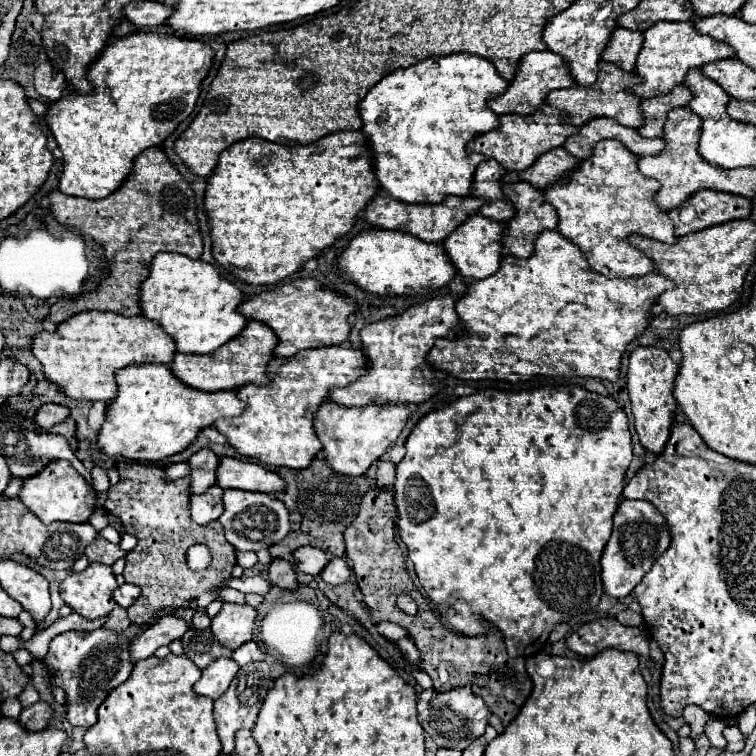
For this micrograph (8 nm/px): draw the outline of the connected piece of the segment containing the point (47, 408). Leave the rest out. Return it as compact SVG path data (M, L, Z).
M44 404L36 416L34 416L34 422L42 428L42 430L48 430L60 422L64 422L66 418L70 416L70 410L66 406L60 406L60 404Z

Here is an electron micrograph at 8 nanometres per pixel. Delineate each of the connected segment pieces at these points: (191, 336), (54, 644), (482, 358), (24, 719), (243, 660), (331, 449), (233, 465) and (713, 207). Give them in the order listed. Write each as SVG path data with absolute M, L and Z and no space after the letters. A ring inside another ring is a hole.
M158 254L152 260L150 276L144 280L140 294L142 314L148 320L160 322L174 338L178 352L186 354L210 354L238 336L248 322L238 312L242 300L242 290L226 280L212 264L182 254Z
M98 628L94 632L82 632L82 630L70 630L64 634L58 634L56 638L52 638L50 642L50 650L44 658L44 664L48 668L46 678L50 680L46 686L60 686L66 692L66 720L72 726L82 726L82 728L90 728L96 724L96 710L102 704L102 700L106 700L106 696L120 686L124 680L128 680L134 664L130 660L130 640L122 642L122 632L112 632L112 630L104 630Z
M544 230L536 238L536 250L530 258L504 256L496 274L474 280L468 286L468 294L456 304L456 312L466 324L464 336L460 334L456 340L436 340L428 354L428 362L434 368L464 380L504 380L518 384L528 382L534 376L588 376L616 382L626 346L650 326L652 306L658 296L670 288L674 288L674 282L658 272L640 278L606 278L588 268L588 262L576 244L556 230Z
M36 702L32 706L22 708L22 714L18 718L18 722L28 730L28 732L38 732L44 730L48 726L48 720L52 718L52 708L46 702Z
M248 642L248 644L240 646L240 648L236 648L236 650L234 650L234 654L232 654L232 658L236 660L236 664L238 664L238 666L244 666L244 664L248 664L248 662L264 660L264 658L266 658L266 654L256 646L256 642Z
M326 400L316 412L314 426L324 446L326 460L330 462L334 472L348 476L362 476L396 442L410 414L412 412L408 404L384 404L384 406L370 404L362 408L346 408Z
M220 458L218 466L218 484L226 488L252 490L252 492L284 492L286 482L272 470L256 462L244 462L238 458Z
M700 190L688 198L680 208L670 210L670 218L676 228L676 236L688 236L710 226L718 226L730 220L748 218L752 200L718 190Z

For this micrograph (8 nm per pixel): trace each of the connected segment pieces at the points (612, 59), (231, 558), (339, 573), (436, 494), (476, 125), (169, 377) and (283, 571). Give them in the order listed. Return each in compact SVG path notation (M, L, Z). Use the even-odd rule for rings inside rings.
M616 28L612 32L612 40L602 54L604 62L618 64L624 72L634 70L634 60L642 48L642 32L634 32L628 28Z
M118 460L116 470L120 474L120 482L116 486L110 486L108 498L104 502L104 510L122 518L124 530L138 538L136 548L132 552L128 552L128 556L126 556L124 578L126 578L126 582L132 582L142 588L140 598L128 608L128 616L130 616L132 624L142 626L148 620L152 620L160 608L186 606L192 598L198 598L204 590L212 590L214 586L220 586L222 582L226 582L230 578L232 566L236 564L236 554L234 554L234 548L224 540L222 526L218 522L212 522L206 528L192 522L192 518L190 518L190 476L168 482L162 468L138 464L138 462L126 462L126 460ZM194 544L206 544L212 554L212 564L202 572L190 570L188 562L186 562L186 552Z
M332 558L330 564L326 564L326 568L320 572L320 578L328 584L344 584L348 582L348 578L352 576L352 570L348 568L344 558Z
M558 386L558 388L534 388L522 392L504 392L486 388L466 398L432 410L426 414L412 430L406 440L406 456L396 466L396 484L394 484L394 502L398 510L398 530L400 538L406 544L408 560L414 564L416 576L420 578L422 588L428 598L434 602L440 616L460 634L478 636L486 634L488 628L482 622L490 622L502 636L508 648L508 656L534 656L538 654L550 632L556 624L580 616L584 612L596 610L604 588L600 580L600 556L612 534L612 516L618 510L626 470L632 460L632 442L628 430L628 418L624 410L616 406L610 396L600 396L588 392L580 386Z
M478 54L432 56L410 68L384 76L360 102L360 118L364 122L362 132L368 134L380 190L406 204L440 204L446 196L472 196L470 188L474 172L486 156L468 152L466 144L500 126L498 114L488 108L488 100L500 96L506 88L508 82L498 76L494 64Z
M136 364L122 368L118 374L118 396L112 400L106 422L98 434L98 446L108 456L122 456L140 462L158 462L186 450L202 428L212 426L218 418L240 416L246 402L238 400L234 390L202 392L178 380L168 366Z
M272 560L270 564L270 582L282 590L296 590L298 580L294 568L286 560Z

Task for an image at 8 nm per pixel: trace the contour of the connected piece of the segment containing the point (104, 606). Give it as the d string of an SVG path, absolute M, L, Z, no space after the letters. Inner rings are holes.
M90 564L86 570L82 572L72 572L68 574L62 584L60 584L60 596L62 600L74 610L78 612L82 618L86 620L96 620L96 618L104 618L106 614L112 612L112 608L116 606L116 602L112 600L112 592L118 588L116 578L110 570L110 566L104 564Z

